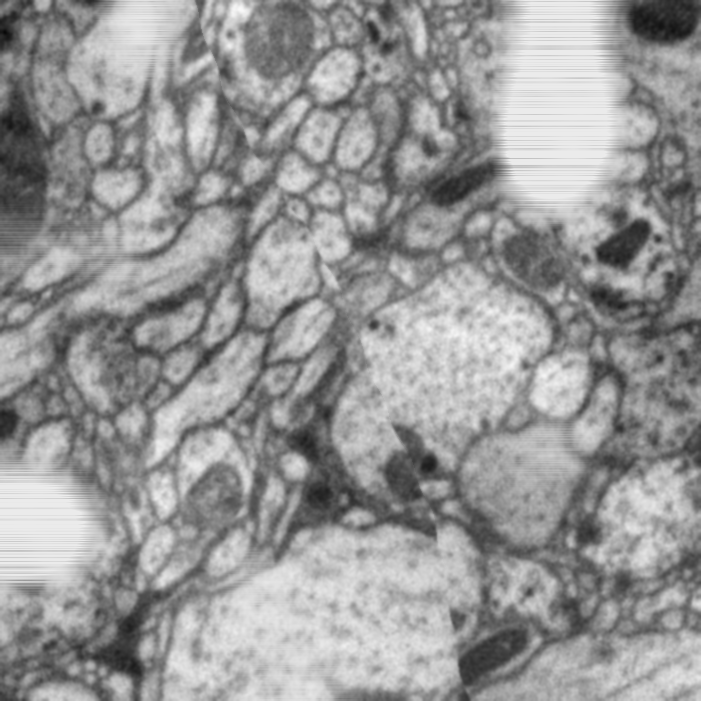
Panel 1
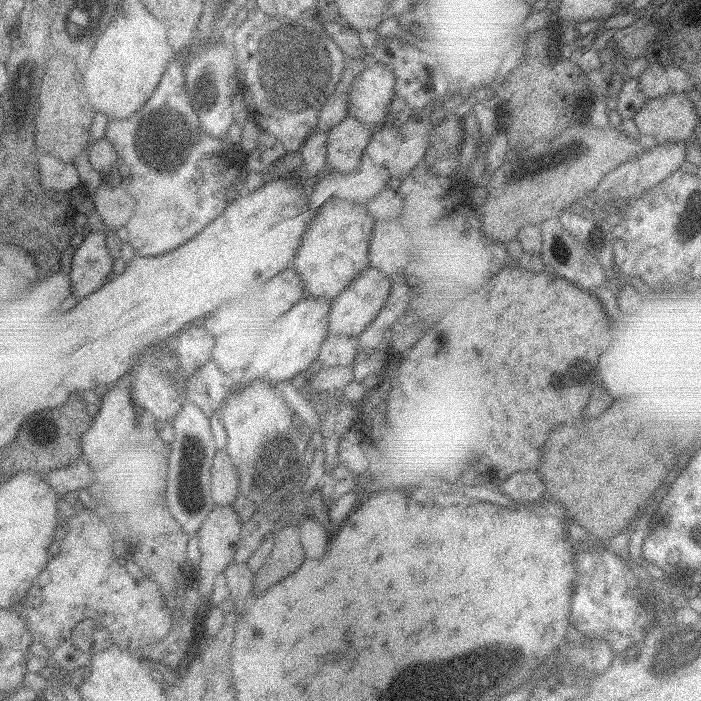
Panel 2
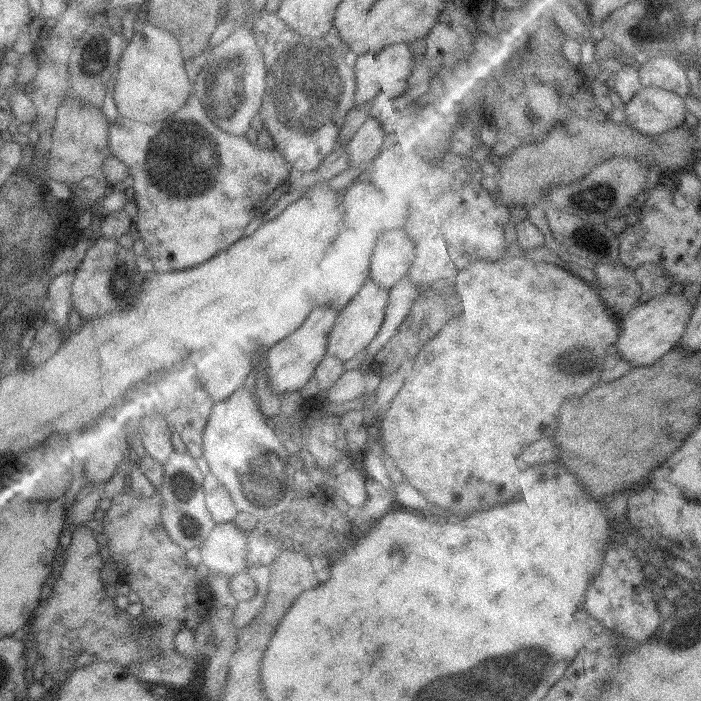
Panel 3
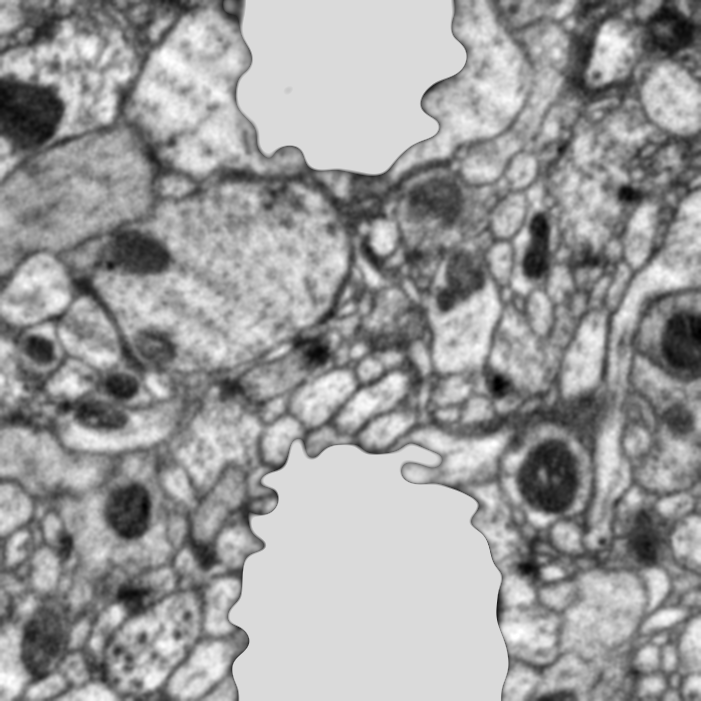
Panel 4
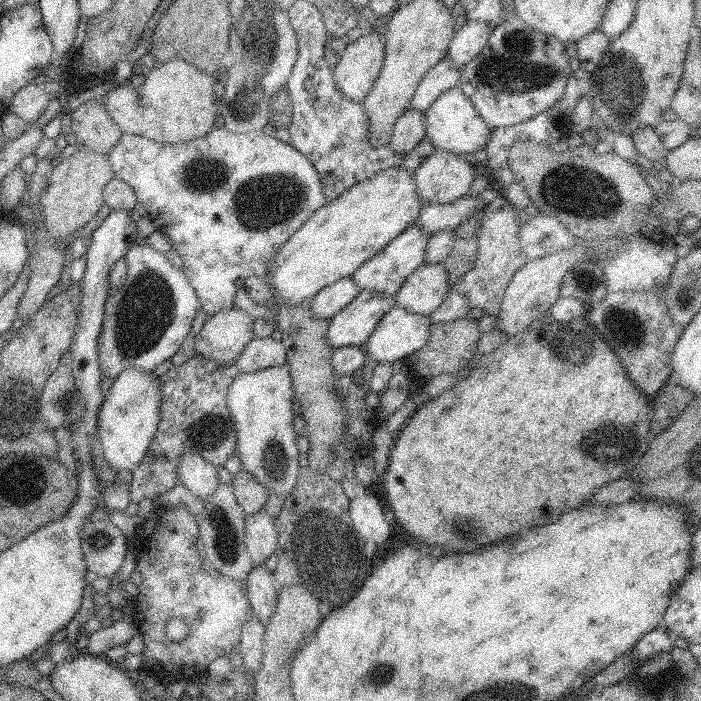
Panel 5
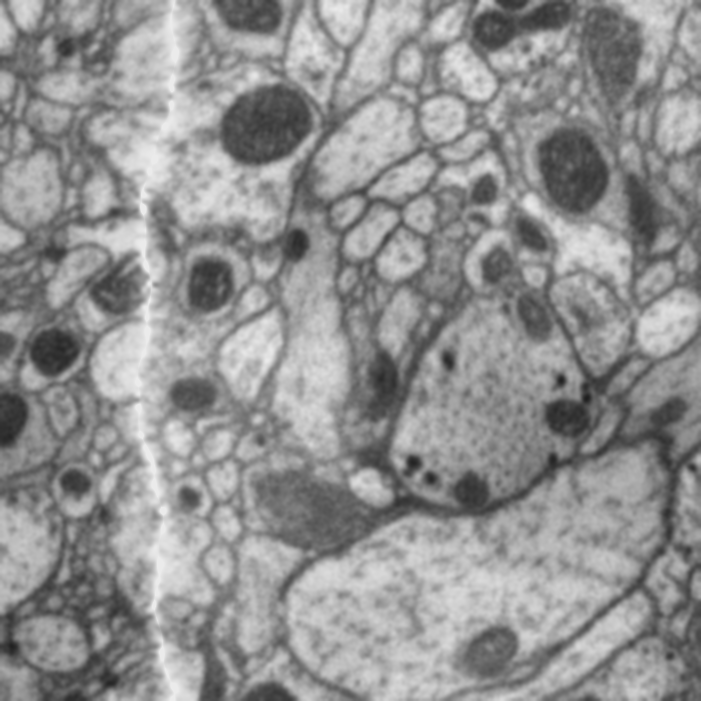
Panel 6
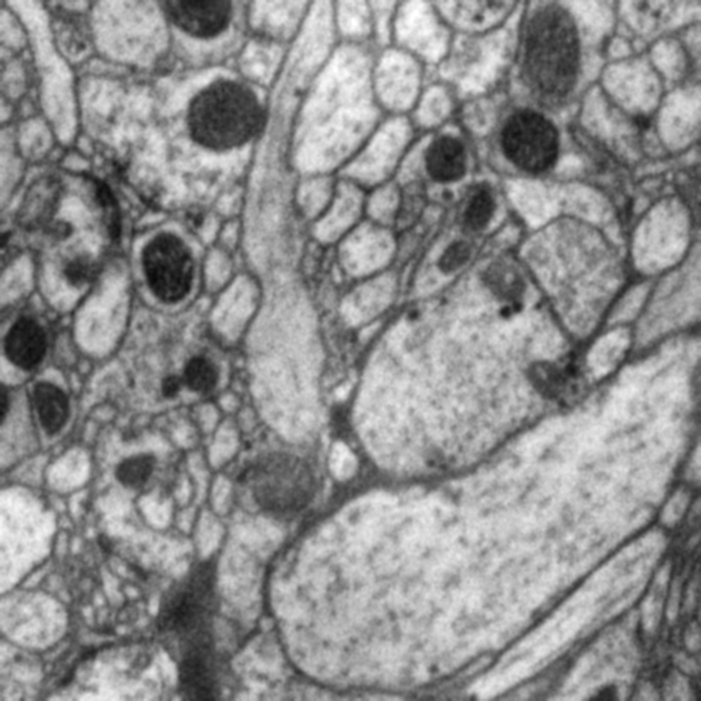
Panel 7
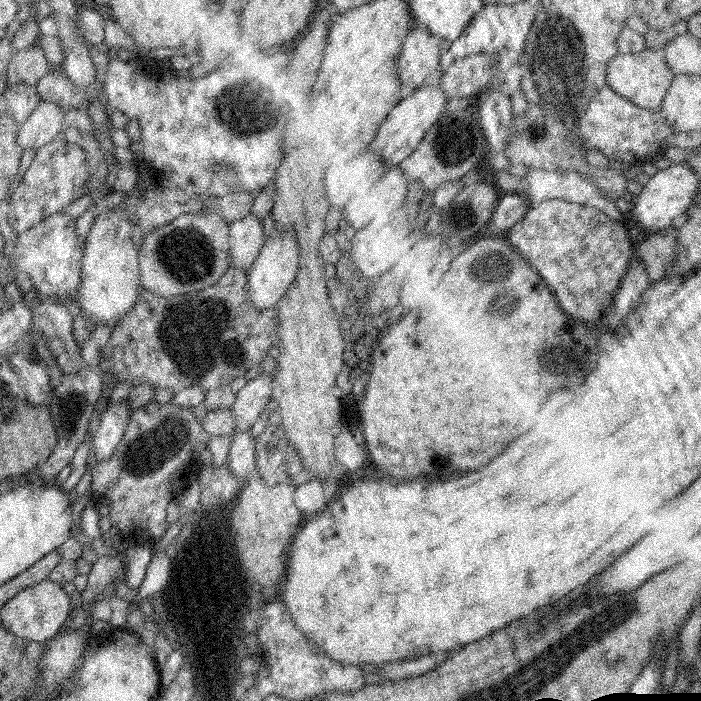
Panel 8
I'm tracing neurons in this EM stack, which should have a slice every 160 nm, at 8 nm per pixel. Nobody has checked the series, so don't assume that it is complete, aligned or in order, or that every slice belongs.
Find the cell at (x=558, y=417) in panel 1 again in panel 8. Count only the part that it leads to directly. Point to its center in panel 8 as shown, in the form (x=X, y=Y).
(x=666, y=194)

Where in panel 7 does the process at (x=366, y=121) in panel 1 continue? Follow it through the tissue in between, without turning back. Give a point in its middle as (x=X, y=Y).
(x=396, y=76)

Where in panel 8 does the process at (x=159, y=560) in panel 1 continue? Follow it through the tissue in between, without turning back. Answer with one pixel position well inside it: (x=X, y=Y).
(x=250, y=402)

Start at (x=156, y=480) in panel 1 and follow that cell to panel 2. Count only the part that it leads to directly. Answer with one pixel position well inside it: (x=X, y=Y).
(x=225, y=489)

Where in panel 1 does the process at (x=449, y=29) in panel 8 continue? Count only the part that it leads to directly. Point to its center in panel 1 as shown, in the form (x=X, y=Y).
(x=334, y=77)

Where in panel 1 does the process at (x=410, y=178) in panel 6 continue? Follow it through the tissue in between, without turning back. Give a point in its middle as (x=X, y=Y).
(x=280, y=268)

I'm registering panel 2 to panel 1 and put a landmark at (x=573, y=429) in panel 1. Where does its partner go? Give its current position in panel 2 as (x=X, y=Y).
(x=631, y=423)

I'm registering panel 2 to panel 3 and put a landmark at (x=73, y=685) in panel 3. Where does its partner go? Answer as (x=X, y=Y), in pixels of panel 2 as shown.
(x=84, y=655)

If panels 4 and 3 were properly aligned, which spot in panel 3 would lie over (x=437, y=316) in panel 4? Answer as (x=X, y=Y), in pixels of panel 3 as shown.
(x=268, y=430)

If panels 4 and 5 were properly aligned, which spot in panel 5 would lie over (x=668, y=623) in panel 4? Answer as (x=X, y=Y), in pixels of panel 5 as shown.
(x=29, y=180)

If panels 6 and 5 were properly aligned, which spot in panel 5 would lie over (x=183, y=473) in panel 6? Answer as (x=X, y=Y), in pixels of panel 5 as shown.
(x=224, y=521)

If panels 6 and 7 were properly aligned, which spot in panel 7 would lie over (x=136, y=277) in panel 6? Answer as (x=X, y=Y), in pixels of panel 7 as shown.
(x=91, y=253)

